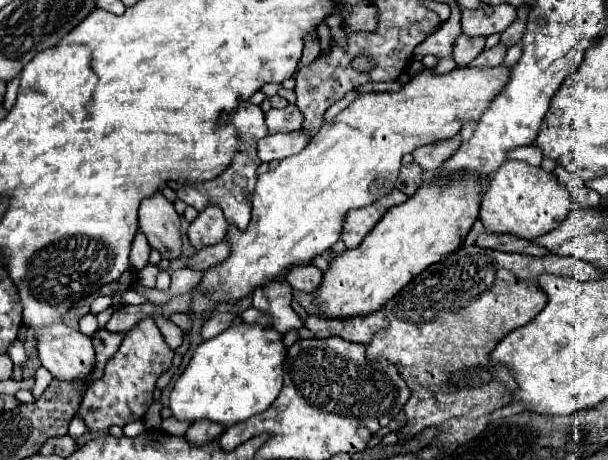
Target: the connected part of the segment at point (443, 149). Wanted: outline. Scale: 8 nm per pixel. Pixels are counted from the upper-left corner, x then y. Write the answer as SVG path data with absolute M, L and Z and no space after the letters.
M460 135L446 139L446 141L436 141L434 145L424 145L420 149L416 149L414 161L424 169L424 171L432 171L438 169L440 165L444 165L444 161L448 161L448 157L452 157L452 153L456 153L456 147L460 147L462 139Z

